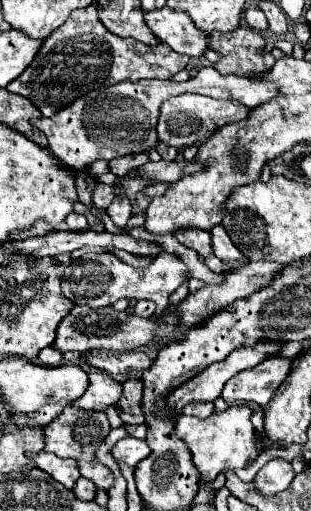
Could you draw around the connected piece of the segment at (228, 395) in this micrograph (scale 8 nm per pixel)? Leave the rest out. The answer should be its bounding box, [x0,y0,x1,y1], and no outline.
[222,357,290,407]

